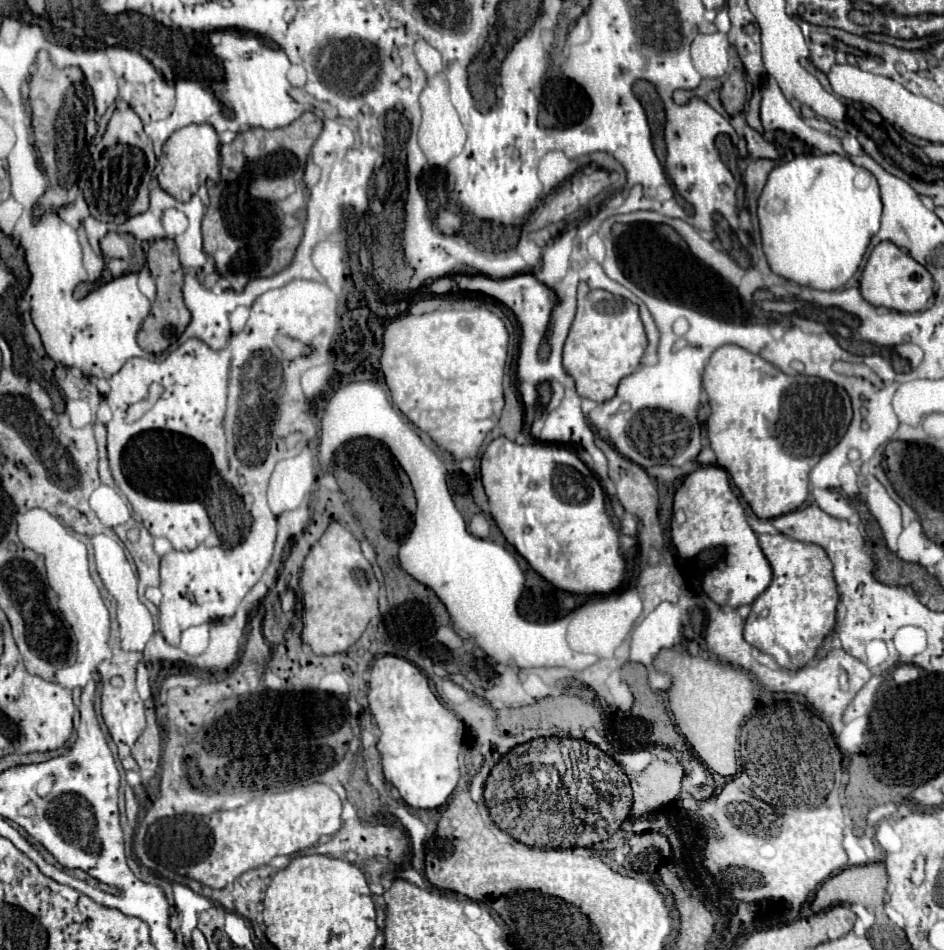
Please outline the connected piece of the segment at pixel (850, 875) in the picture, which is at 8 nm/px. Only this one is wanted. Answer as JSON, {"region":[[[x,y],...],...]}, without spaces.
{"region":[[[866,864],[866,866],[852,866],[842,870],[840,874],[828,878],[820,890],[816,892],[810,910],[812,912],[820,912],[832,904],[864,904],[870,910],[870,904],[882,904],[884,894],[886,894],[886,884],[888,884],[888,876],[886,876],[886,868],[884,864]]]}

